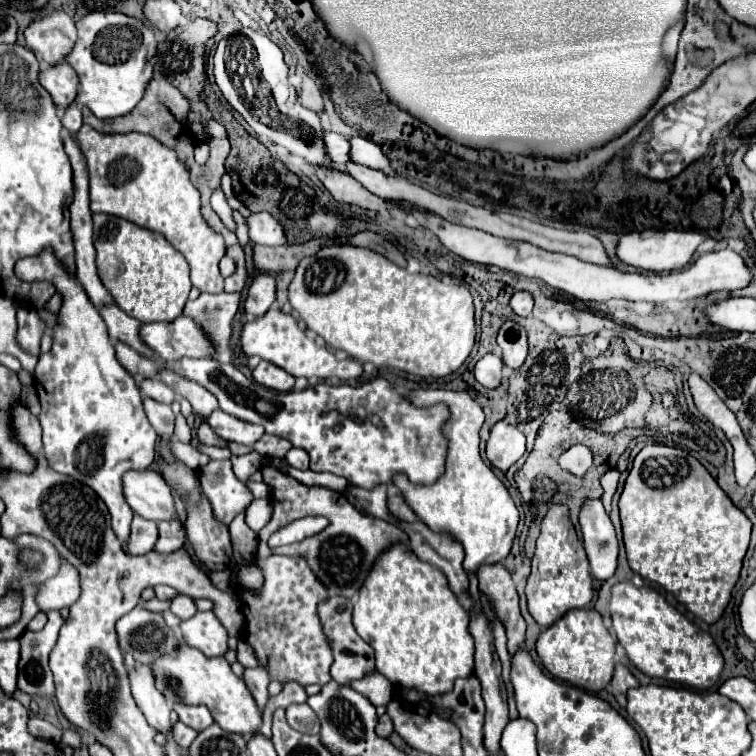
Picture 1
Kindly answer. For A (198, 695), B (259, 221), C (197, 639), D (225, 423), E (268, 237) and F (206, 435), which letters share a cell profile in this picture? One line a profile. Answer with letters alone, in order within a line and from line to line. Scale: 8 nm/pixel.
A
B E
C
D
F

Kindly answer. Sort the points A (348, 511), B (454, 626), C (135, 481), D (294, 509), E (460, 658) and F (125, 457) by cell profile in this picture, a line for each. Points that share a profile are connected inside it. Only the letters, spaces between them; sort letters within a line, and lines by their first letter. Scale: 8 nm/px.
A D
B E
C
F

